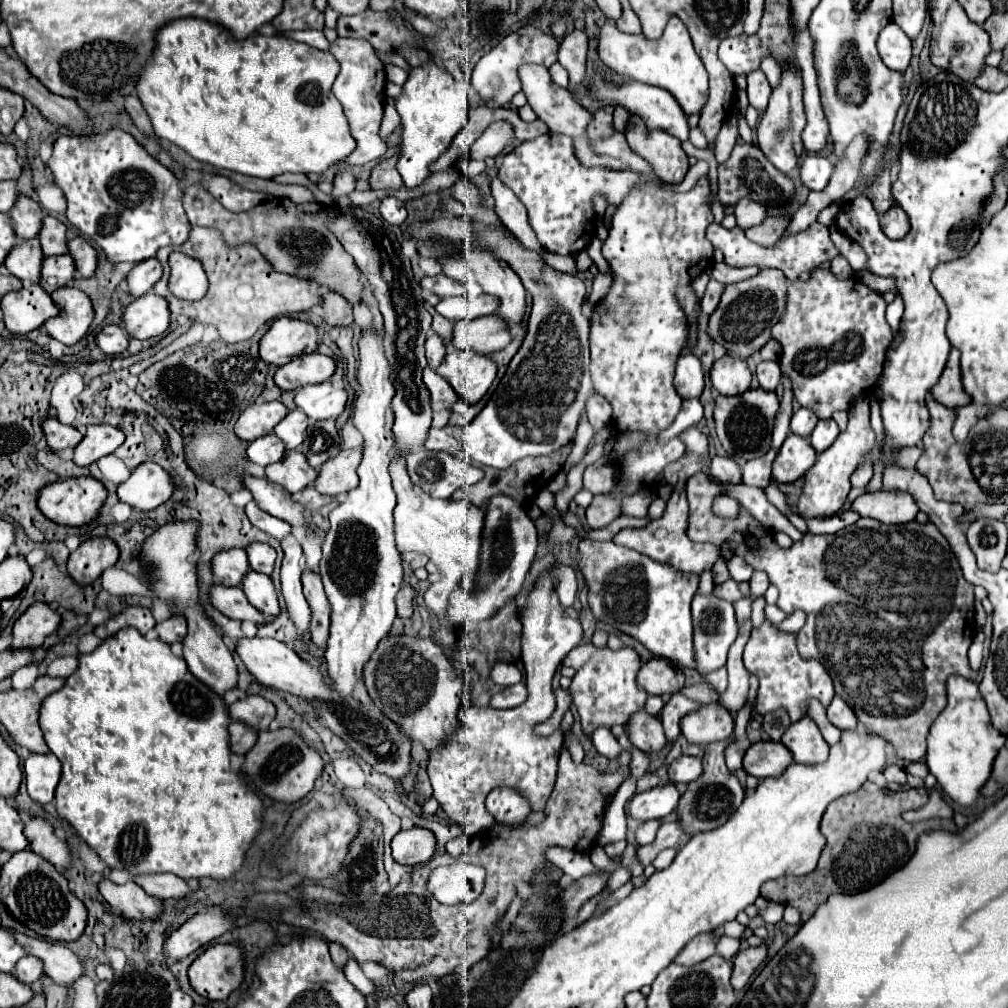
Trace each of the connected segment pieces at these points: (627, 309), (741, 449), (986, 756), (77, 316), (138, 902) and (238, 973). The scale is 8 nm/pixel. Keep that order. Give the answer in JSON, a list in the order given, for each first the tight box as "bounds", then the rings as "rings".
[{"bounds":[591,179,713,507],"rings":[[[701,179],[701,181],[699,181],[691,191],[687,191],[687,193],[671,193],[671,191],[659,189],[657,185],[643,185],[641,189],[633,191],[633,193],[617,207],[617,211],[615,211],[615,215],[613,215],[611,229],[609,229],[609,239],[603,243],[603,257],[609,261],[615,279],[613,279],[613,285],[611,285],[609,295],[607,295],[601,303],[597,303],[597,305],[593,307],[593,311],[591,311],[591,381],[593,381],[593,389],[595,389],[599,395],[603,395],[603,397],[611,403],[611,407],[613,407],[613,423],[615,423],[619,429],[629,429],[629,431],[631,431],[631,429],[641,429],[641,431],[645,431],[645,433],[649,433],[649,439],[643,443],[643,447],[641,447],[639,451],[633,451],[633,453],[625,455],[625,457],[619,461],[619,465],[623,465],[623,473],[629,473],[629,487],[627,487],[627,491],[625,491],[623,495],[617,495],[617,497],[595,495],[591,505],[605,505],[605,507],[615,507],[615,505],[619,505],[625,495],[635,493],[637,489],[643,487],[650,487],[654,483],[655,477],[661,473],[669,463],[677,461],[677,459],[685,453],[685,443],[679,441],[679,437],[673,437],[669,443],[657,443],[657,435],[659,435],[659,431],[667,429],[667,427],[673,423],[673,419],[677,417],[677,413],[679,413],[679,409],[681,409],[681,401],[683,401],[683,399],[679,397],[679,393],[675,391],[675,387],[673,387],[673,375],[675,375],[675,363],[677,363],[677,359],[679,359],[679,355],[681,355],[681,345],[685,345],[685,329],[687,329],[687,325],[685,325],[685,313],[681,313],[681,307],[677,305],[675,289],[677,289],[677,285],[691,283],[699,273],[702,273],[704,269],[710,266],[707,265],[707,262],[713,259],[713,245],[711,245],[709,239],[705,237],[707,225],[713,223],[713,213],[711,213],[711,209],[707,207],[707,197],[709,197],[709,181],[707,181],[707,179]]]},{"bounds":[715,389,779,459],"rings":[[[747,389],[741,395],[725,397],[719,395],[715,401],[715,429],[717,437],[733,459],[757,459],[763,457],[771,447],[771,431],[773,431],[773,419],[779,409],[779,399],[773,391],[763,389]]]},{"bounds":[927,675,1005,807],"rings":[[[949,675],[947,679],[947,707],[945,711],[935,719],[935,723],[931,725],[931,731],[929,731],[929,737],[927,737],[927,765],[929,765],[929,771],[937,777],[939,785],[943,787],[943,791],[959,805],[963,807],[971,807],[975,801],[977,801],[977,795],[979,795],[979,789],[985,785],[985,781],[989,779],[991,775],[991,765],[993,765],[993,759],[995,755],[999,753],[999,749],[1005,745],[1005,735],[1001,735],[993,725],[991,725],[991,719],[989,719],[989,711],[987,711],[987,703],[983,699],[983,695],[979,693],[978,683],[973,679],[967,679],[967,677],[961,677],[961,675]]]},{"bounds":[45,287,93,345],"rings":[[[59,287],[51,293],[51,299],[59,307],[59,315],[45,321],[47,333],[65,345],[75,345],[87,333],[93,319],[89,297],[75,287]]]},{"bounds":[99,879,161,919],"rings":[[[109,879],[99,881],[99,893],[109,903],[111,911],[127,917],[127,919],[155,919],[161,913],[161,901],[157,897],[149,897],[139,885],[127,881],[117,885]]]},{"bounds":[189,945,243,1001],"rings":[[[213,945],[189,967],[189,983],[209,1001],[225,1001],[243,981],[243,951],[237,945]]]}]

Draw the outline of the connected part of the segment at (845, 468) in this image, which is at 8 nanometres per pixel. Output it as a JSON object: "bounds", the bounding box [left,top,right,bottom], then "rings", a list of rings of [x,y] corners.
{"bounds":[799,393,875,517],"rings":[[[861,393],[857,399],[853,399],[853,403],[849,407],[847,431],[843,431],[835,439],[835,443],[817,457],[817,463],[807,471],[803,493],[799,497],[799,513],[801,513],[801,517],[831,517],[847,501],[847,495],[851,491],[849,477],[857,469],[859,461],[863,461],[863,457],[875,445],[875,433],[873,433],[871,423],[869,423],[869,397],[867,395],[869,393]]]}

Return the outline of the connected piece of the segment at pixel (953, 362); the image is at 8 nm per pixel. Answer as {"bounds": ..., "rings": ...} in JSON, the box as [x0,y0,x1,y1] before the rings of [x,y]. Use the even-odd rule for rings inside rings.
{"bounds":[933,349,971,407],"rings":[[[951,349],[947,365],[943,369],[941,379],[933,387],[933,397],[943,403],[945,407],[963,407],[971,403],[971,397],[965,393],[961,383],[961,369],[959,369],[959,349]]]}

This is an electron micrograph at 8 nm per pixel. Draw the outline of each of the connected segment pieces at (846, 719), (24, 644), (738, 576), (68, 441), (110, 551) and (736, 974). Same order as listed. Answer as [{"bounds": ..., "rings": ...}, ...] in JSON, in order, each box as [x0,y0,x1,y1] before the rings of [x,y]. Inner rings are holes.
[{"bounds":[827,695,859,731],"rings":[[[837,695],[833,697],[831,705],[827,707],[827,717],[835,727],[839,727],[843,731],[855,731],[859,725],[859,721],[857,721],[857,717],[853,717],[853,711],[849,709],[849,705],[845,705],[845,701]]]},{"bounds":[11,605,61,649],"rings":[[[31,605],[13,625],[11,649],[39,649],[57,631],[61,617],[49,605]]]},{"bounds":[727,557,753,581],"rings":[[[733,557],[727,561],[727,567],[729,567],[729,573],[735,581],[749,581],[751,579],[751,573],[753,573],[753,567],[745,563],[745,559],[741,557]]]},{"bounds":[43,417,83,451],"rings":[[[47,417],[43,421],[43,433],[45,433],[47,445],[49,445],[51,451],[61,451],[61,449],[67,449],[67,447],[75,447],[83,439],[83,435],[75,427],[63,425],[53,417]]]},{"bounds":[67,537,119,587],"rings":[[[93,537],[83,541],[67,561],[69,577],[85,587],[91,585],[105,569],[113,567],[119,559],[119,549],[109,537]]]},{"bounds":[731,943,767,991],"rings":[[[761,943],[759,947],[743,947],[737,953],[737,957],[733,961],[733,975],[731,975],[731,985],[735,991],[741,991],[749,983],[751,975],[765,961],[765,957],[767,957],[765,943]]]}]

